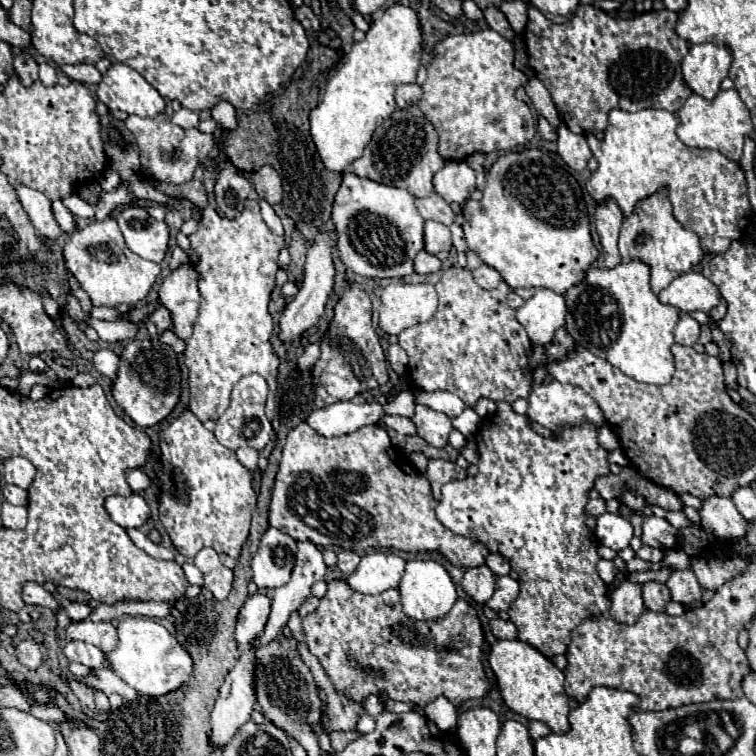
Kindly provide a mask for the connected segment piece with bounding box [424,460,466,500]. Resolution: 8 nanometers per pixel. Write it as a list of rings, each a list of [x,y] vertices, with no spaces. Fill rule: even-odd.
[[[430,460],[424,476],[430,480],[432,484],[432,492],[434,492],[434,498],[440,500],[440,486],[446,484],[446,482],[452,482],[452,480],[460,480],[460,478],[466,478],[466,470],[458,468],[456,464],[452,464],[450,460]]]

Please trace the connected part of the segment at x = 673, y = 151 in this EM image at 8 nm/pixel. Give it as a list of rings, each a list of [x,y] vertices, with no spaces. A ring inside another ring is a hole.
[[[614,108],[608,116],[604,140],[588,136],[598,168],[590,174],[586,190],[596,204],[612,198],[624,216],[630,216],[640,200],[666,188],[674,218],[686,230],[698,234],[706,254],[722,254],[730,248],[730,242],[742,238],[744,230],[752,222],[752,206],[748,200],[744,172],[738,162],[728,160],[720,152],[682,144],[676,136],[676,126],[678,116],[668,110],[646,108],[626,112]]]

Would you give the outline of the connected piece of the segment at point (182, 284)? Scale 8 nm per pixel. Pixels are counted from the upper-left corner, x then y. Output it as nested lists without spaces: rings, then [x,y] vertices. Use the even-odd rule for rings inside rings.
[[[188,264],[178,266],[164,278],[158,290],[160,304],[168,308],[172,316],[172,332],[182,340],[190,340],[194,322],[198,318],[200,292],[196,286],[196,274]]]

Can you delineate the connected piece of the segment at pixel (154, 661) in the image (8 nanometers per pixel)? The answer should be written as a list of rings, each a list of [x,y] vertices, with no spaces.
[[[124,618],[116,626],[118,646],[106,654],[110,668],[134,690],[146,696],[162,696],[180,688],[192,674],[192,658],[176,638],[152,618]]]

